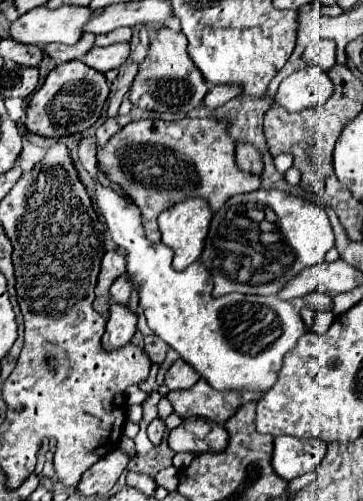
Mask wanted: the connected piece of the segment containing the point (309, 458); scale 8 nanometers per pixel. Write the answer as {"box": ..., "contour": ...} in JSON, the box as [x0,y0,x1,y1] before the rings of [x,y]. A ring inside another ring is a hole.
{"box":[272,436,326,480],"contour":[[[278,436],[274,440],[272,452],[272,466],[274,472],[284,478],[292,480],[306,472],[312,472],[326,454],[326,442],[314,438],[292,438],[292,436]]]}

